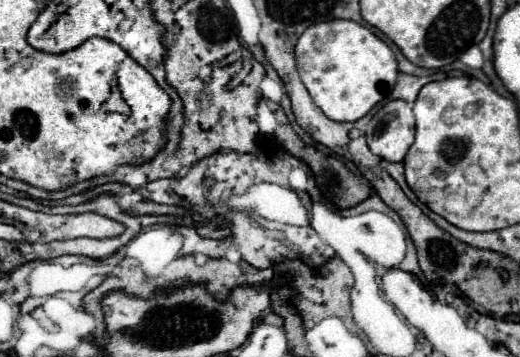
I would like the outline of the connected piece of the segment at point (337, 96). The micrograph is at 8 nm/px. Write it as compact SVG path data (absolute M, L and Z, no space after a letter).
M332 19L308 27L294 49L296 67L314 103L332 121L358 121L376 103L392 93L398 65L392 49L368 27Z

